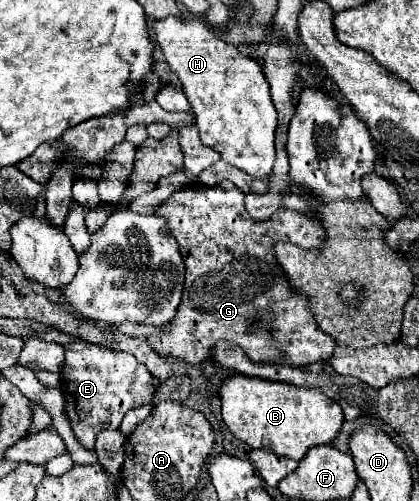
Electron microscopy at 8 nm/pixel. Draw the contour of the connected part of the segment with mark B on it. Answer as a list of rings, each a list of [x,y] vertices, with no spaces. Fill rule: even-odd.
[[[236,373],[222,381],[220,399],[222,419],[234,437],[252,449],[270,451],[296,461],[316,445],[330,445],[340,435],[344,423],[342,407],[322,391],[296,387],[284,381],[268,381]]]

